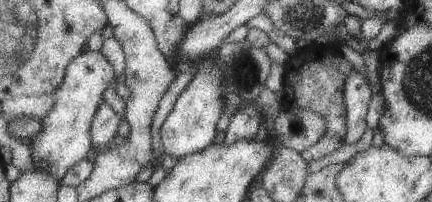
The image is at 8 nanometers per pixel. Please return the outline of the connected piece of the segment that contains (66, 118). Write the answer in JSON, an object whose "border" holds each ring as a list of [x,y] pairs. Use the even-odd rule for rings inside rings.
{"border":[[[85,49],[72,60],[64,82],[55,90],[54,106],[42,119],[44,126],[35,138],[31,154],[36,168],[53,174],[59,186],[68,169],[86,159],[90,150],[95,150],[91,126],[108,84],[116,80],[117,74],[110,60],[101,51]]]}

